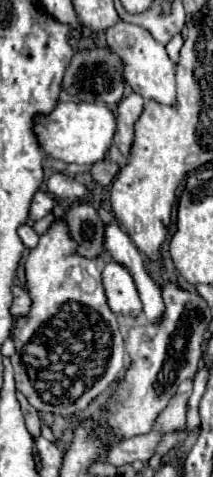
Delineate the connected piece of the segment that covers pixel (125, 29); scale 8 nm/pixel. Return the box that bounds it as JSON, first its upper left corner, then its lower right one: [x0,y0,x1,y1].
[105,21,175,105]

